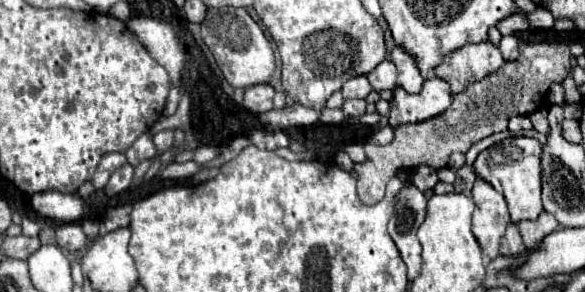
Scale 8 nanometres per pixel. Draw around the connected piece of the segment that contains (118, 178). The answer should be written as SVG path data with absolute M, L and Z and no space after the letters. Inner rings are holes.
M124 164L122 168L118 168L118 170L110 176L110 182L106 184L104 192L106 192L108 196L114 196L114 194L124 192L124 190L130 186L132 176L134 176L134 168L132 168L130 164Z

